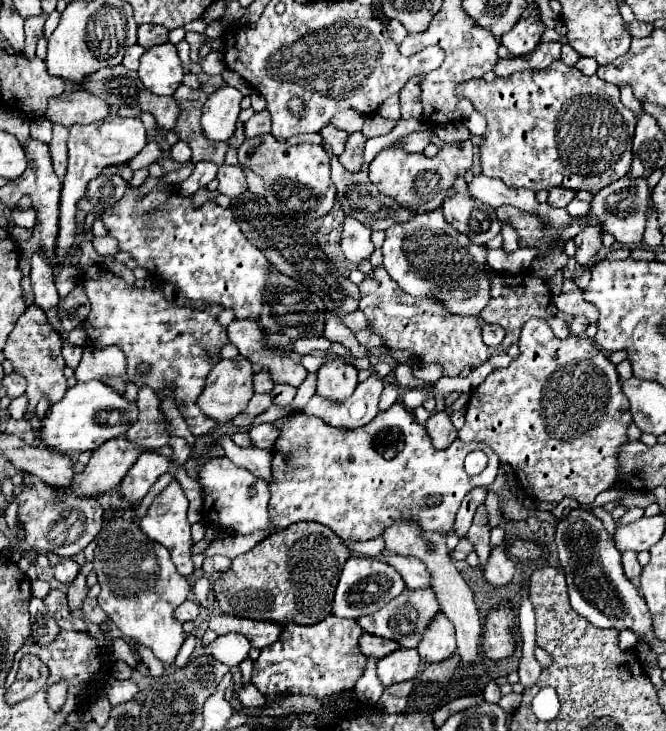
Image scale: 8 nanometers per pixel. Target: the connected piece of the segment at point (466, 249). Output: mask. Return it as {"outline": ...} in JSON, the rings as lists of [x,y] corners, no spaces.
{"outline":[[[440,209],[418,213],[406,223],[388,227],[382,253],[384,269],[406,293],[436,297],[444,301],[448,311],[460,315],[478,315],[488,303],[484,247],[470,243],[470,239],[448,225]]]}

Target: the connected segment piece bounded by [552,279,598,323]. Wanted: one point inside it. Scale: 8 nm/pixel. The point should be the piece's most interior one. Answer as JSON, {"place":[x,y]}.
{"place":[570,301]}

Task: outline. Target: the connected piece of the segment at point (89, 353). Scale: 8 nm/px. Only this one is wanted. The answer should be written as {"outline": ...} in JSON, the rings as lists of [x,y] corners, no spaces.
{"outline":[[[84,347],[84,355],[80,365],[76,367],[78,381],[92,381],[92,379],[108,379],[120,377],[126,381],[126,397],[136,399],[138,387],[126,379],[126,357],[118,347]]]}

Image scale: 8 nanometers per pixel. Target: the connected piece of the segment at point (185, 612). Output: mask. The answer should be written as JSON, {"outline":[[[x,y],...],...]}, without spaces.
{"outline":[[[184,601],[176,611],[174,611],[174,615],[176,615],[176,619],[178,621],[194,621],[196,617],[198,617],[198,613],[200,613],[200,607],[194,603],[194,601]]]}

